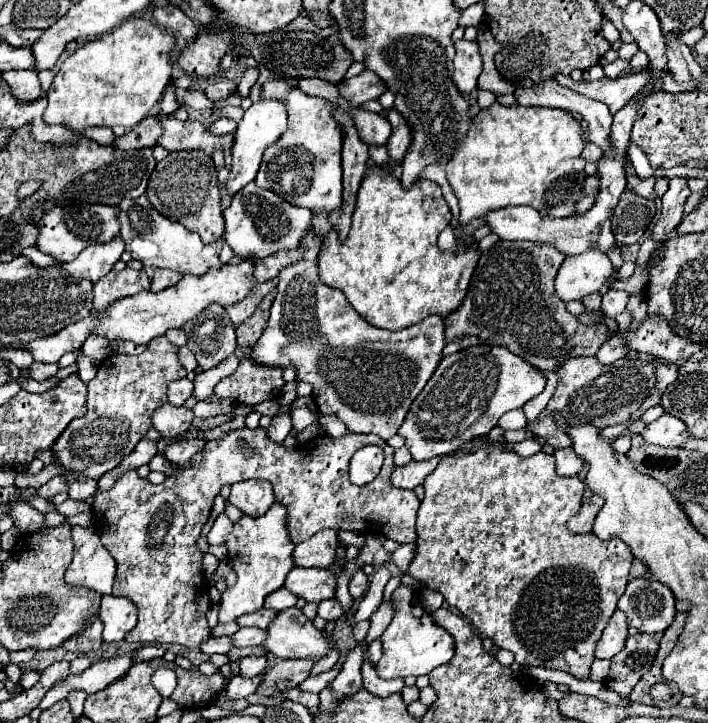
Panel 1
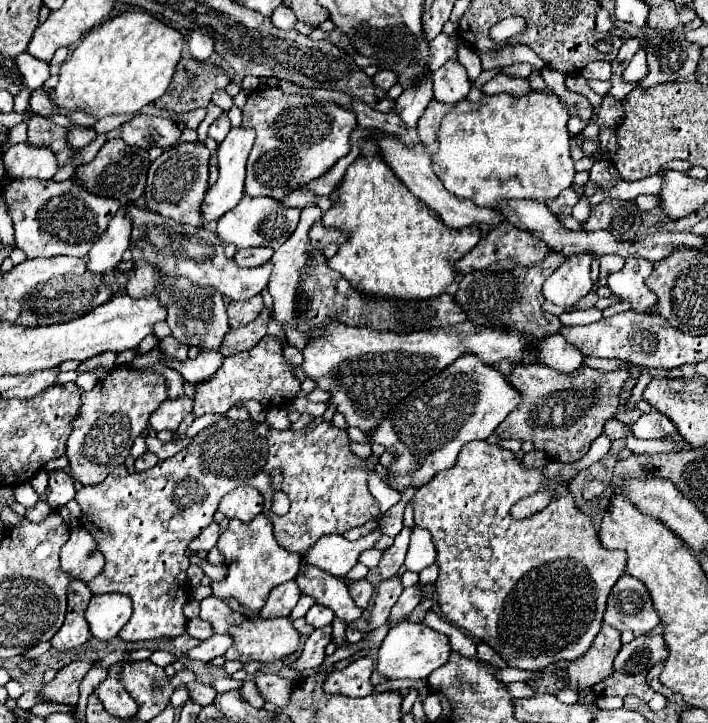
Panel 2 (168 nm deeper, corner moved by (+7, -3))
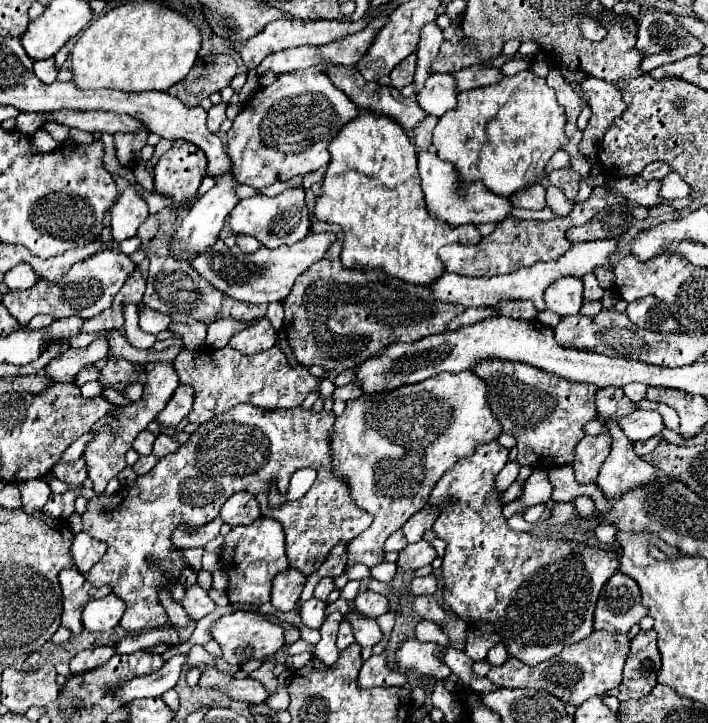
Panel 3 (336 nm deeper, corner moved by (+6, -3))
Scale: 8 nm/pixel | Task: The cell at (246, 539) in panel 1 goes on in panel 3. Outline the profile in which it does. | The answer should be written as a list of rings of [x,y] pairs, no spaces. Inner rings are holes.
[[[260,517],[252,525],[232,527],[232,531],[226,535],[226,543],[222,549],[222,569],[228,573],[228,579],[230,579],[226,595],[232,603],[262,605],[270,601],[274,577],[286,571],[288,567],[290,563],[286,557],[284,531],[278,521]]]

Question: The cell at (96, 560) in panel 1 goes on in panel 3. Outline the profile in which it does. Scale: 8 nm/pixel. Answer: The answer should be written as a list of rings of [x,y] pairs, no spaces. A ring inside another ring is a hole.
[[[76,533],[72,547],[70,547],[70,555],[74,559],[74,565],[80,573],[88,573],[92,569],[92,565],[96,565],[106,553],[106,545],[98,539],[92,539],[88,533]]]

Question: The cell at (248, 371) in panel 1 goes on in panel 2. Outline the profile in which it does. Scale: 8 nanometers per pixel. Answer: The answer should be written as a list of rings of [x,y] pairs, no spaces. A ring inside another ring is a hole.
[[[265,335],[253,349],[225,357],[223,365],[217,369],[217,373],[195,385],[195,407],[193,415],[205,415],[205,413],[227,413],[231,407],[235,407],[241,401],[255,399],[263,407],[279,407],[289,403],[297,397],[301,391],[301,381],[295,377],[295,373],[287,367],[283,361],[283,339],[275,335]]]

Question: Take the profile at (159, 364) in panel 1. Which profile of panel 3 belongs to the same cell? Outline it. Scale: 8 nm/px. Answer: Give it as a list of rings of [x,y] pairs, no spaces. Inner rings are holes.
[[[150,363],[148,365],[148,383],[144,385],[144,393],[138,401],[134,403],[128,403],[124,407],[116,407],[112,411],[108,411],[102,419],[98,419],[94,425],[92,425],[92,441],[86,445],[86,451],[84,451],[84,461],[86,461],[86,471],[88,471],[88,477],[92,479],[92,485],[94,485],[94,491],[96,493],[102,493],[108,485],[108,481],[112,477],[116,477],[124,467],[126,467],[126,461],[124,461],[124,455],[126,451],[132,447],[132,441],[134,437],[146,429],[146,425],[150,421],[156,419],[156,415],[168,405],[172,393],[176,391],[178,387],[178,375],[174,373],[174,367],[172,363]]]

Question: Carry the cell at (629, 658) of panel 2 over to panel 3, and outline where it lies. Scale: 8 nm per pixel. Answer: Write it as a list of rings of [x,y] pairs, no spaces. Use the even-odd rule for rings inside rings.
[[[654,631],[638,633],[630,641],[630,653],[624,665],[624,679],[620,687],[608,691],[608,695],[618,697],[620,701],[646,697],[656,685],[658,669],[660,669],[660,651],[656,645],[656,633]]]

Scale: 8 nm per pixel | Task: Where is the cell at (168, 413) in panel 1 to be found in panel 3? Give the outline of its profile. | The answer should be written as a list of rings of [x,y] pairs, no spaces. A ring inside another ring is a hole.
[[[180,385],[174,391],[168,405],[164,407],[164,411],[158,415],[158,421],[164,427],[176,427],[184,417],[188,417],[192,405],[194,405],[194,389],[190,389],[188,385]]]

